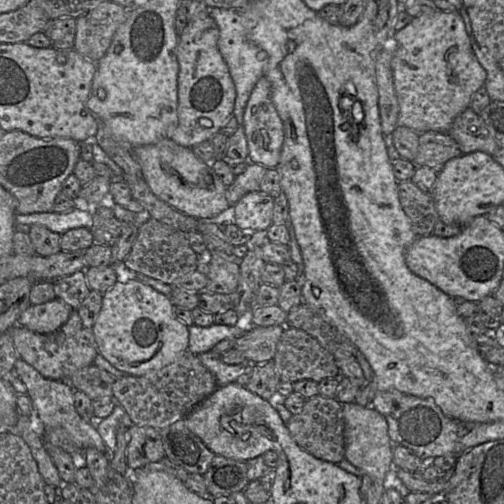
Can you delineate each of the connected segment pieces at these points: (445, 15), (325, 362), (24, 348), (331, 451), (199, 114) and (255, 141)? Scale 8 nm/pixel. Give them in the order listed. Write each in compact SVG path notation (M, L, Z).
M434 10L423 13L393 34L396 49L391 67L395 92L399 104L398 126L410 128L417 133L448 132L455 118L470 107L472 95L486 81L486 71L479 63L466 32L459 11Z
M287 327L282 333L273 358L280 381L313 380L341 377L334 356L301 329Z
M72 310L68 320L54 332L42 334L19 325L9 332L19 357L48 379L68 381L78 370L94 364L98 355L92 328L83 325L77 310Z
M318 394L307 399L301 412L292 415L287 428L294 441L314 457L335 464L345 458L343 406L336 398Z
M209 14L188 22L178 37L177 122L169 126L167 137L184 147L192 148L211 140L233 114L236 90L228 66L219 51L218 39L218 26Z
M265 76L257 81L251 92L244 112L243 126L248 145L248 161L261 164L267 169L276 168L284 143L284 128L272 101L270 82Z

